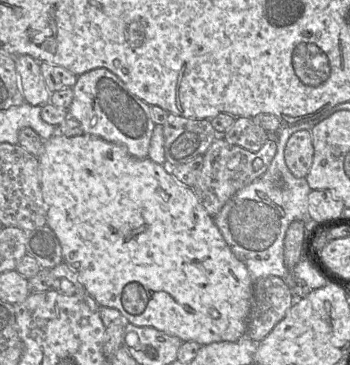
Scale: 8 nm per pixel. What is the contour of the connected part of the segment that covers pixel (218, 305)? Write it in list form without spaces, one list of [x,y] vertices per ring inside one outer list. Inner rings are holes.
[[[56,132],[54,136],[44,142],[44,148],[42,154],[39,156],[39,164],[41,170],[41,189],[43,200],[46,205],[47,214],[47,226],[49,226],[56,234],[63,253],[63,261],[74,270],[77,274],[80,283],[84,286],[86,292],[95,299],[95,301],[100,305],[100,307],[114,308],[120,312],[124,317],[126,323],[131,323],[135,326],[140,327],[154,327],[155,329],[162,331],[168,335],[178,337],[183,342],[197,342],[201,346],[208,345],[214,342],[235,342],[241,337],[246,336],[247,322],[249,319],[249,314],[252,306],[252,294],[253,294],[253,278],[247,269],[247,267],[238,260],[232,253],[231,249],[224,240],[220,230],[214,223],[213,217],[208,214],[204,206],[201,204],[200,200],[194,193],[193,189],[180,184],[172,175],[167,166],[167,164],[157,164],[150,160],[148,157],[143,159],[138,159],[129,154],[125,146],[121,144],[116,144],[108,142],[99,136],[86,134],[74,137],[66,137],[62,134]]]

